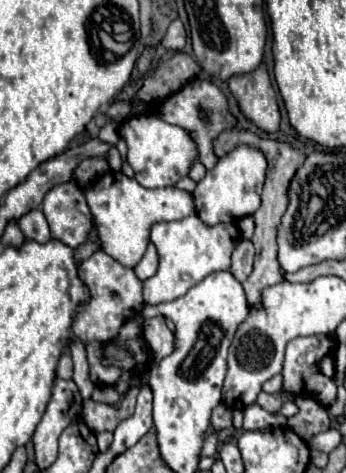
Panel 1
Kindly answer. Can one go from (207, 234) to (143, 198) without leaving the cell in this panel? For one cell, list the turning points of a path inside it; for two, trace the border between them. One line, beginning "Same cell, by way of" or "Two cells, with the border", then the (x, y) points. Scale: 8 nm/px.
Two cells, with the border (151, 242), (151, 228), (156, 223), (177, 221), (180, 219), (184, 219), (184, 217), (189, 217), (190, 215), (195, 214)

